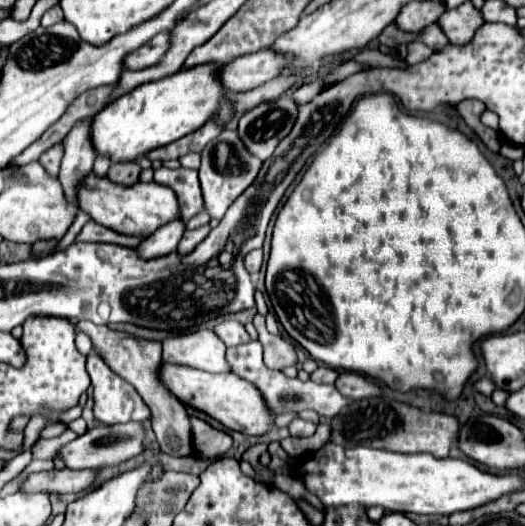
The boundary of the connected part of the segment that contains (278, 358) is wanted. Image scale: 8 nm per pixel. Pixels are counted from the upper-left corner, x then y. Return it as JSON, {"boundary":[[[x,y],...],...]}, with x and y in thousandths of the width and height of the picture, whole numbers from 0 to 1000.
{"boundary":[[[486,601],[482,608],[490,631],[493,631],[493,650],[501,654],[501,673],[505,673],[505,692],[520,703],[539,703],[547,696],[566,696],[566,673],[554,650],[539,646],[535,639],[520,639],[505,624],[505,605]]]}

